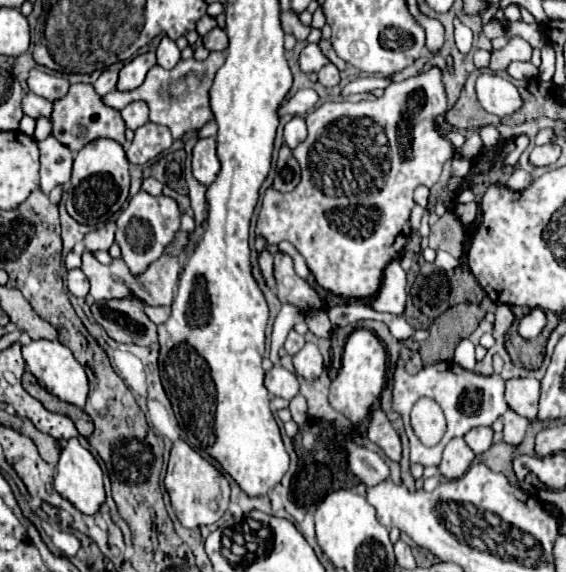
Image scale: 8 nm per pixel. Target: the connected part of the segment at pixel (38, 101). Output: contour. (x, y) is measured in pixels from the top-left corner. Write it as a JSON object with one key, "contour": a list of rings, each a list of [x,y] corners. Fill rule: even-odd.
{"contour":[[[27,94],[23,100],[23,112],[31,118],[51,118],[53,114],[53,104],[41,96],[35,94]]]}

